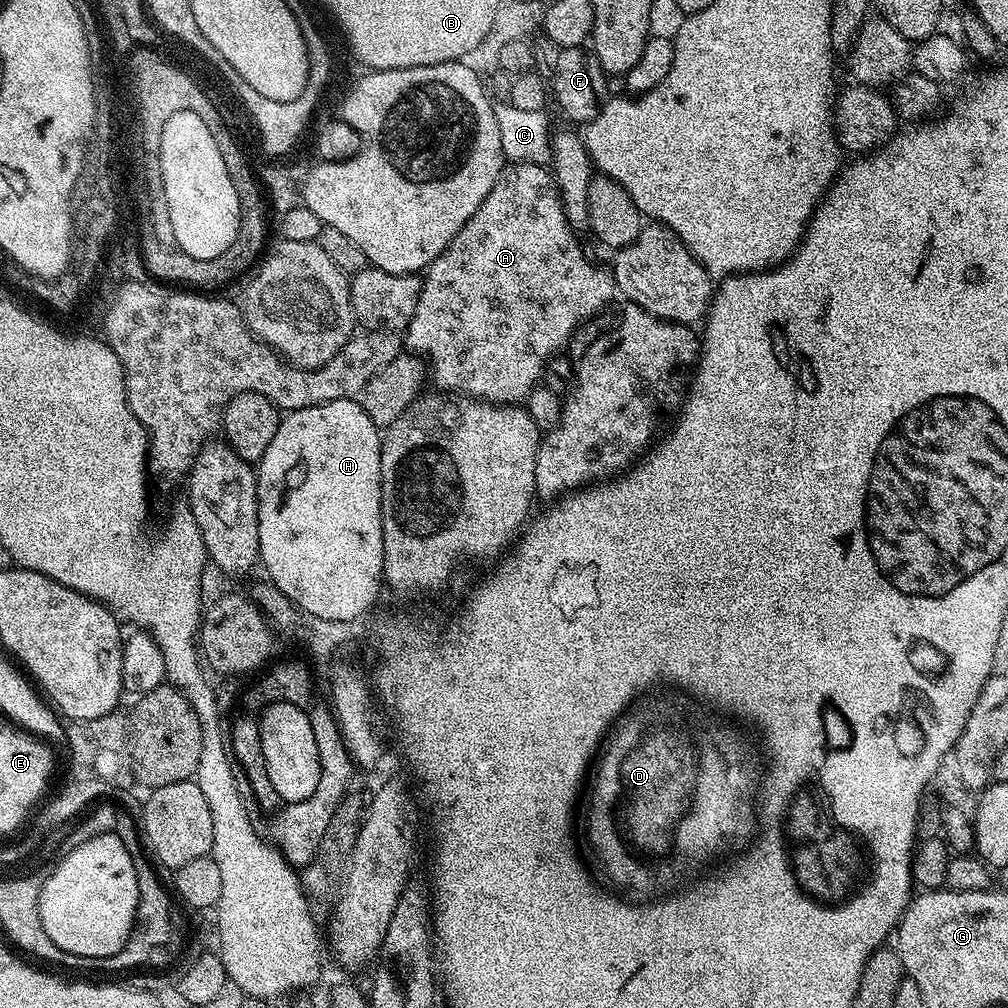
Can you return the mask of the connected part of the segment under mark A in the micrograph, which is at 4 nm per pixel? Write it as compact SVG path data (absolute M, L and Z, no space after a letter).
M509 163L494 182L490 194L478 206L478 210L458 230L458 234L450 242L450 246L429 264L422 276L418 306L414 306L414 318L410 318L408 332L404 335L404 343L409 353L415 354L426 361L430 369L430 380L437 384L444 394L470 396L474 400L486 400L490 404L519 405L532 392L535 384L541 383L544 368L553 356L563 353L569 347L572 333L581 324L609 307L608 299L614 296L614 281L607 267L599 268L592 264L590 257L584 253L580 240L575 236L573 224L566 218L564 207L560 201L560 193L556 191L556 182L552 179L549 169L539 164Z

